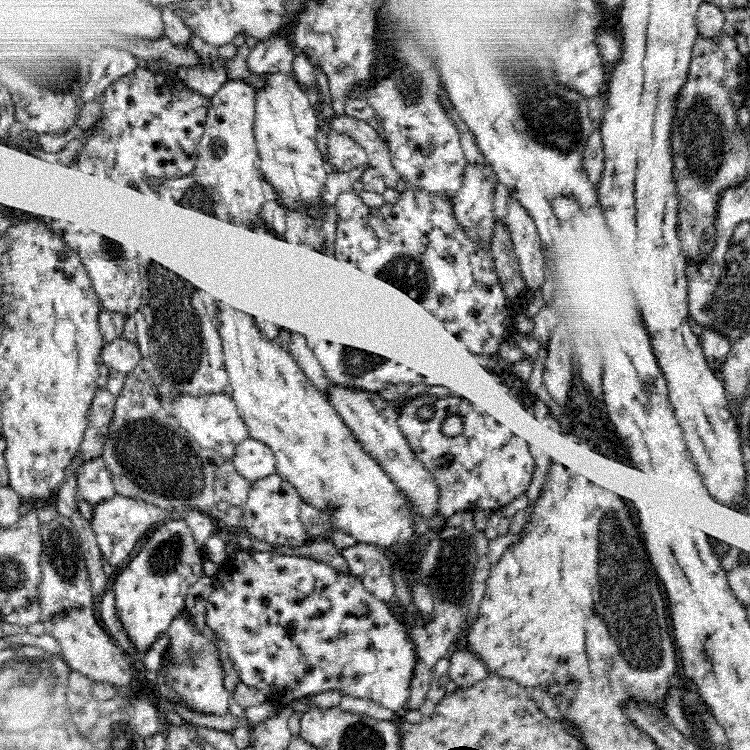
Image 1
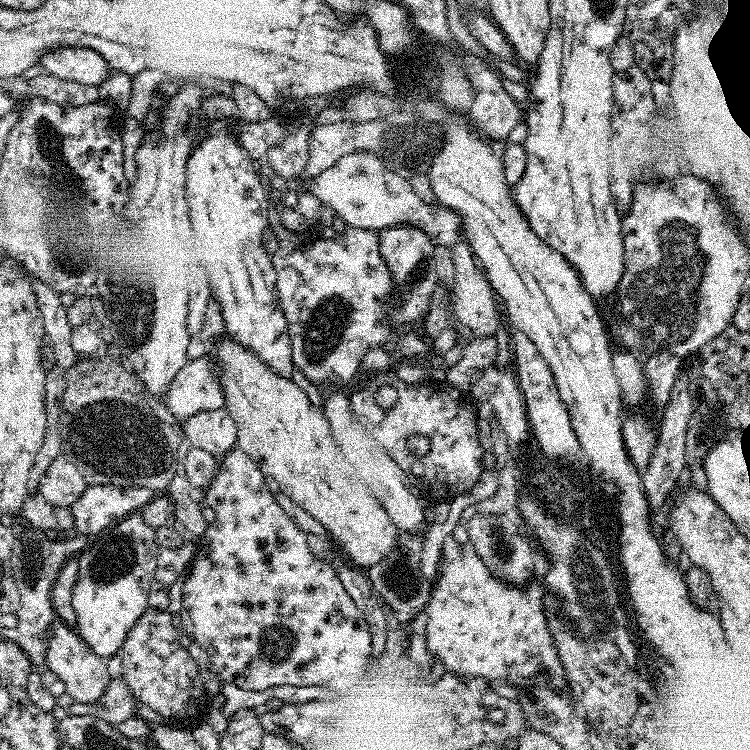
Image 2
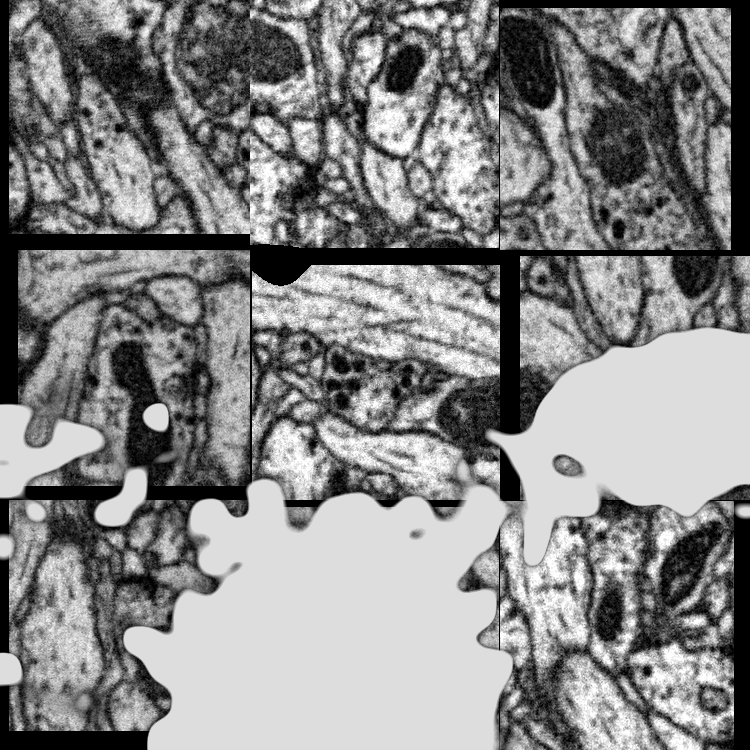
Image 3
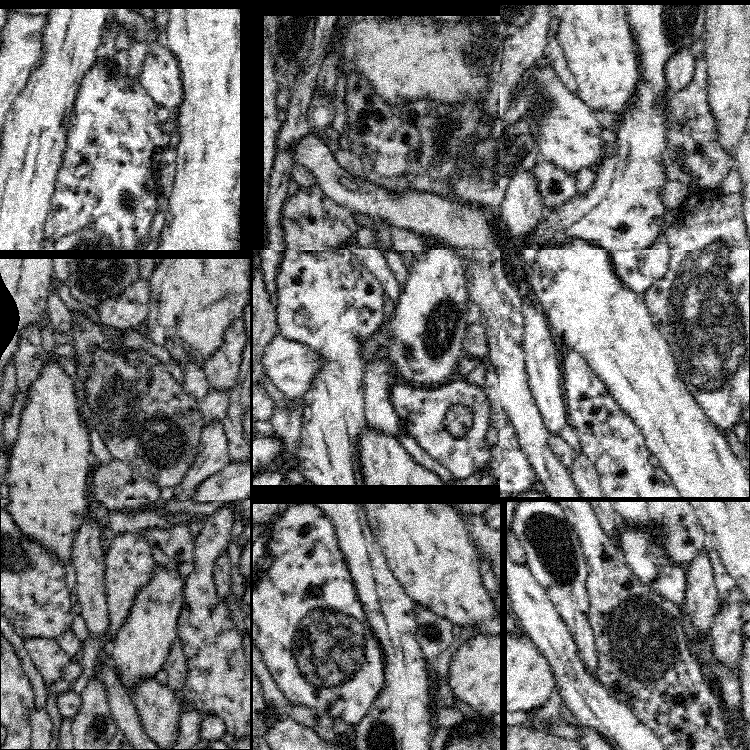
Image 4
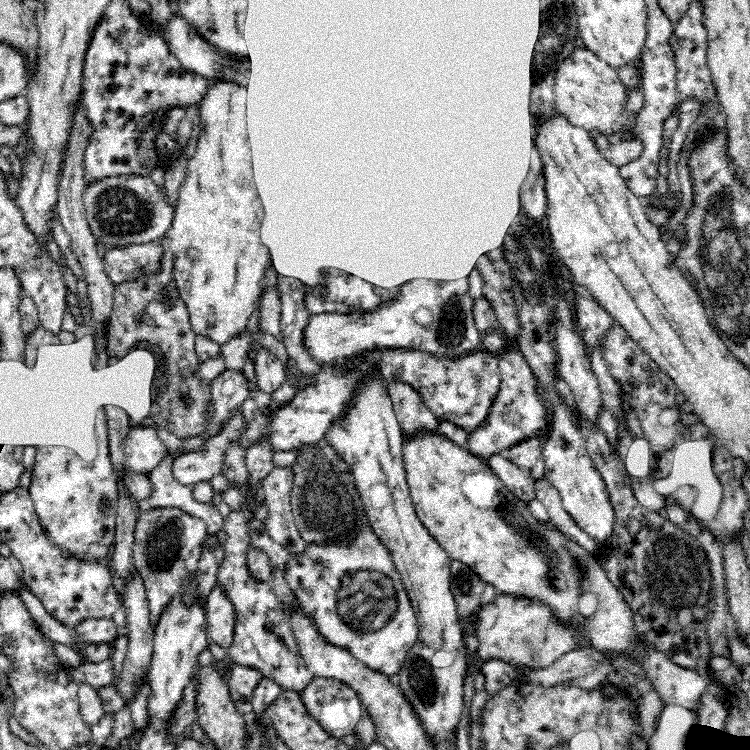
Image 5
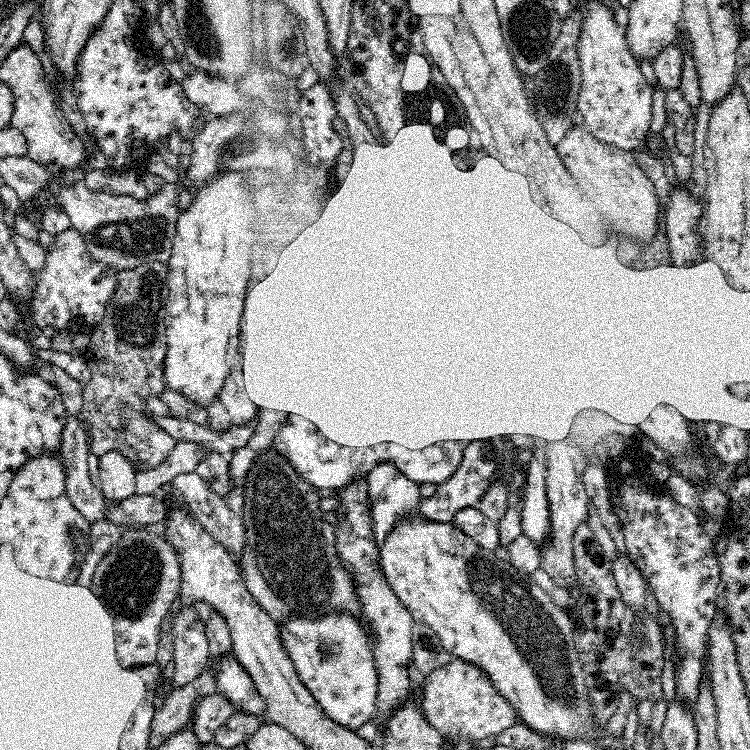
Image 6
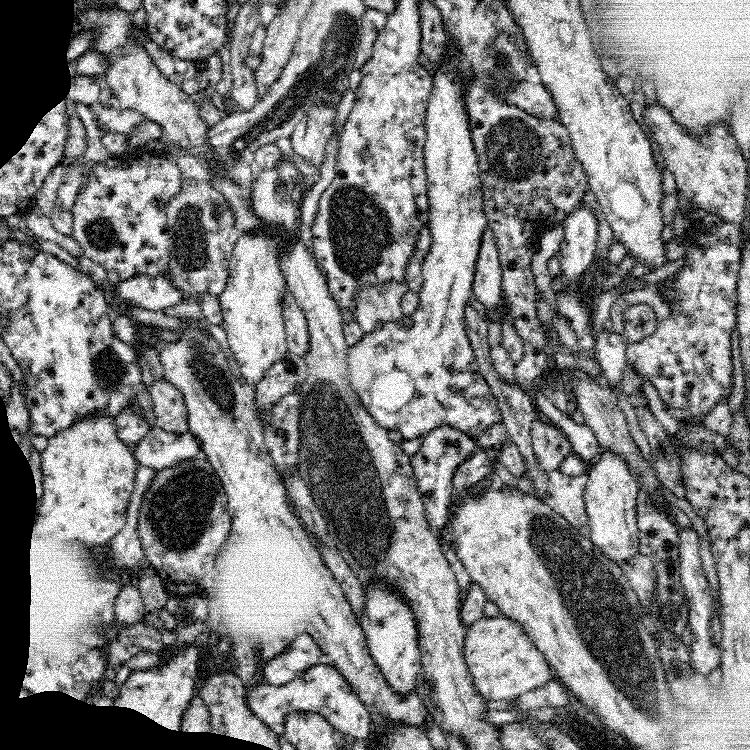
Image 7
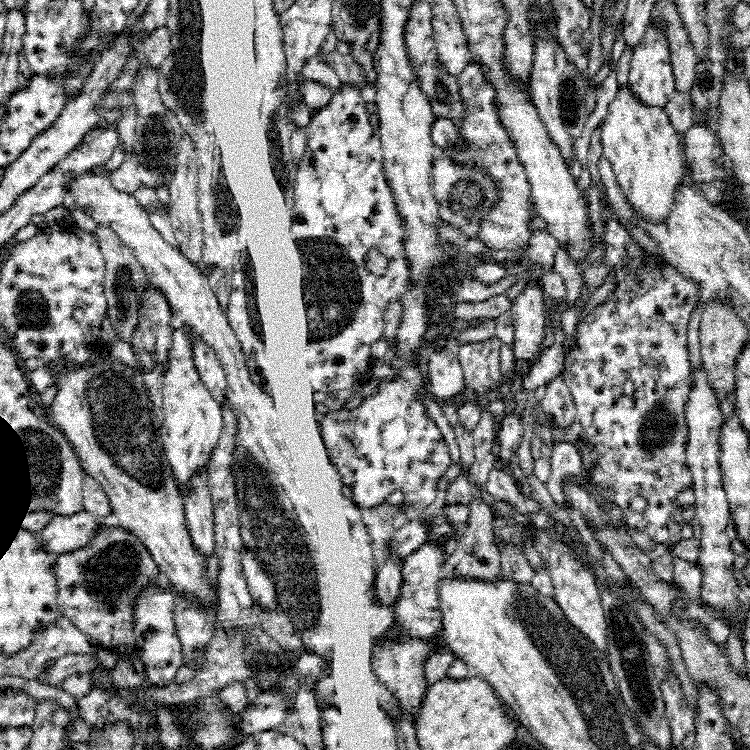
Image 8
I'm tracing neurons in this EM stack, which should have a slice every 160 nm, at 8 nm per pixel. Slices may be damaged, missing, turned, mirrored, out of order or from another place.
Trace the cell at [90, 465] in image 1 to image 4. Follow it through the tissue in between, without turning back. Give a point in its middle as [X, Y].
[122, 494]

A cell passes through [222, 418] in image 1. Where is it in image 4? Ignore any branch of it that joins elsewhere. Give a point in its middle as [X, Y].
[289, 366]

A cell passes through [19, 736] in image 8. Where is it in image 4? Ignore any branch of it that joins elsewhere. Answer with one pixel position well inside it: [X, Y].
[7, 695]

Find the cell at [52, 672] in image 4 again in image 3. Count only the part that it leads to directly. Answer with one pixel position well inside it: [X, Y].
[269, 129]

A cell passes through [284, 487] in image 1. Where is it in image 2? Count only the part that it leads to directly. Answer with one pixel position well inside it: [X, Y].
[270, 613]

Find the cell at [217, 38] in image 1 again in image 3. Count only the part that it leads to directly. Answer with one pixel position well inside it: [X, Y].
[360, 293]

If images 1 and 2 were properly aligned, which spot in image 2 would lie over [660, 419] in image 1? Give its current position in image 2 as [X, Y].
[603, 419]

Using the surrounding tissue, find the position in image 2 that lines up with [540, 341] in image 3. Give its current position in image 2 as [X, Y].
[455, 82]

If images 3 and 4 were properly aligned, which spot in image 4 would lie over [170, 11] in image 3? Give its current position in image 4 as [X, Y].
[659, 274]

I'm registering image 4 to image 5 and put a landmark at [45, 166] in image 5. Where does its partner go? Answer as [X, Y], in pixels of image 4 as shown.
[25, 202]

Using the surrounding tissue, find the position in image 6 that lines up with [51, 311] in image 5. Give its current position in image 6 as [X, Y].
[32, 338]

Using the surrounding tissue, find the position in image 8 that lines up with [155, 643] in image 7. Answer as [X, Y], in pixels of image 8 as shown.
[96, 715]

